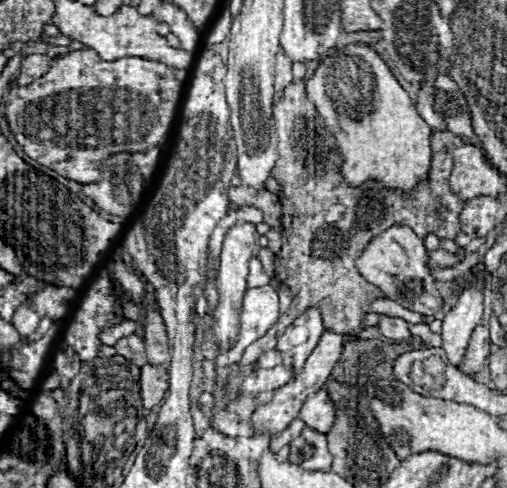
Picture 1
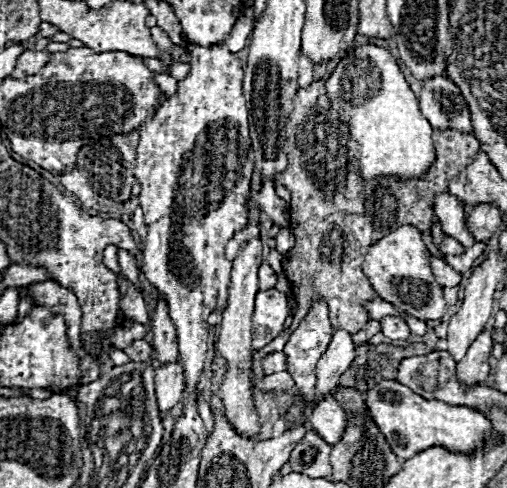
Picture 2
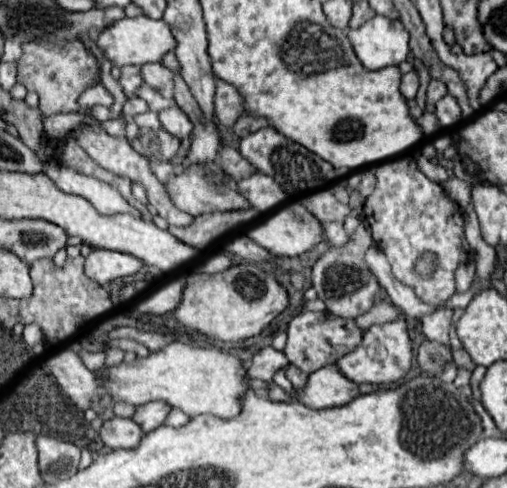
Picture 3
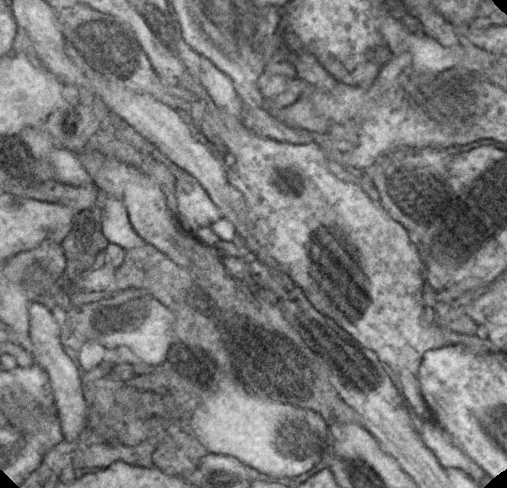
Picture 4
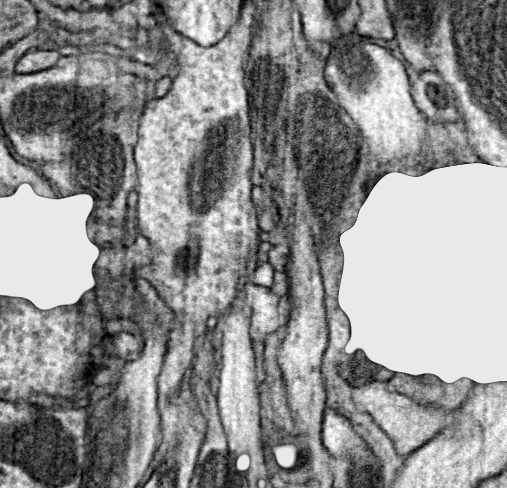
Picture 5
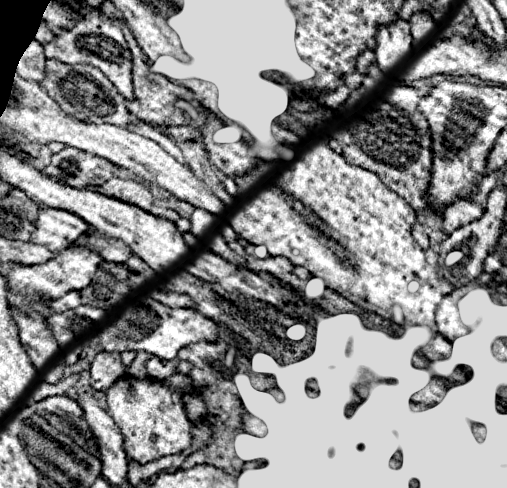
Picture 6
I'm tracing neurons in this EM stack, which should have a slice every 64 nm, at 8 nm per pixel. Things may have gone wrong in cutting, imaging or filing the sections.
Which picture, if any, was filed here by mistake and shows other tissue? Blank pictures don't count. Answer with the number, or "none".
3

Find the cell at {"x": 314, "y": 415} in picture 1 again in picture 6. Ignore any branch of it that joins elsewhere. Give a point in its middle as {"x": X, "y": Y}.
{"x": 54, "y": 229}

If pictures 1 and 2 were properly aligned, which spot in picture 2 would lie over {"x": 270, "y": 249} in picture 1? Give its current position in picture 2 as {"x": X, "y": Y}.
{"x": 282, "y": 254}

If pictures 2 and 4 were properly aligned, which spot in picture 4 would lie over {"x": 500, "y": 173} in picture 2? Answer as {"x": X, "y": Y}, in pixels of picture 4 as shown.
{"x": 126, "y": 466}

